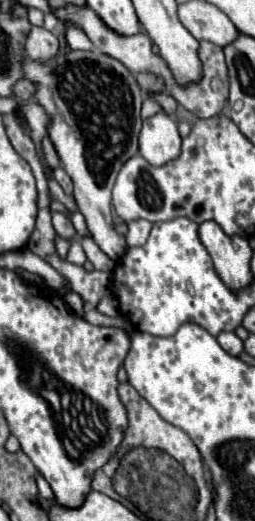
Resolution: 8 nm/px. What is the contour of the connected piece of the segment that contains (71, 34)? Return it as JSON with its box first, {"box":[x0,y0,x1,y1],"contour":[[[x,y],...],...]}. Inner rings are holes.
{"box":[66,26,92,50],"contour":[[[66,26],[66,40],[72,50],[90,50],[92,44],[88,44],[88,36],[80,32],[80,28],[68,28]]]}

